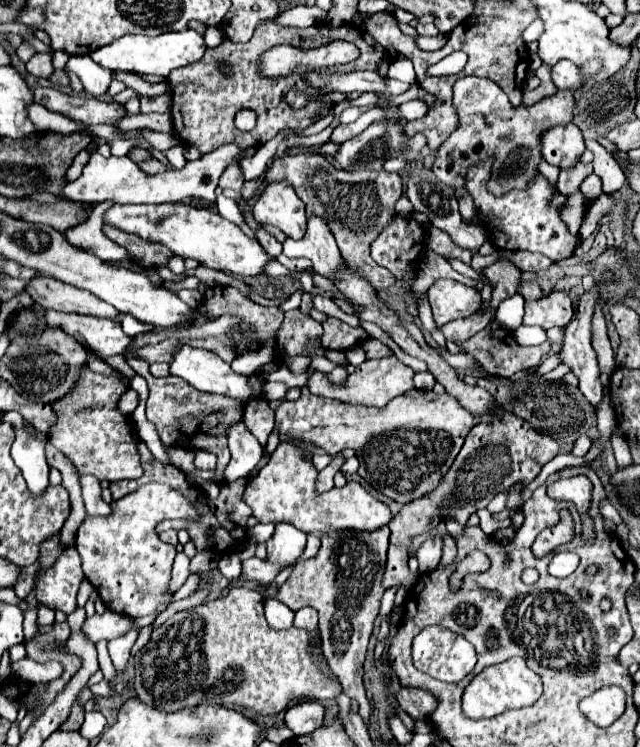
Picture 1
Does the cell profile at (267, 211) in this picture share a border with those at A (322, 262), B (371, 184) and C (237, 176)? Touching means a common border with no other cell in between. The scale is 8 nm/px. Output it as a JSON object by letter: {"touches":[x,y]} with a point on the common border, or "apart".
{"A":{"touches":[304,234]},"B":{"touches":[291,188]},"C":"apart"}

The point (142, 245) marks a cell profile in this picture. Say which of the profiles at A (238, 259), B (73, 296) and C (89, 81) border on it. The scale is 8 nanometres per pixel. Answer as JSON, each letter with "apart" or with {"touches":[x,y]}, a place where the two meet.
{"A":{"touches":[141,237]},"B":"apart","C":"apart"}

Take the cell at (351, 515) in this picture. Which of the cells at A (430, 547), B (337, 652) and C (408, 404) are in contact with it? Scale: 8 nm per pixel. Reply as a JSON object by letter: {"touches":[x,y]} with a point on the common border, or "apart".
{"A":"apart","B":{"touches":[361,529]},"C":{"touches":[290,439]}}

